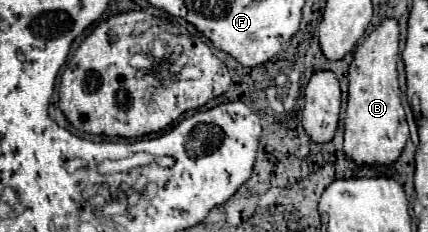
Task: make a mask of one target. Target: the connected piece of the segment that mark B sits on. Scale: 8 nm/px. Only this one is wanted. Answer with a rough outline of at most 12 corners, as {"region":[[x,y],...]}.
{"region":[[399,23],[349,65],[343,151],[391,165],[409,139],[397,81]]}

